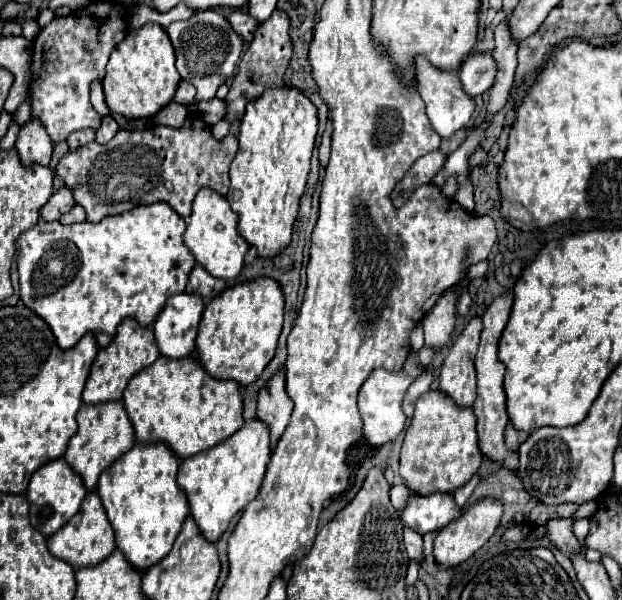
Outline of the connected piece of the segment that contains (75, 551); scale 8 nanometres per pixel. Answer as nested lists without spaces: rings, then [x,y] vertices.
[[[96,492],[86,494],[86,498],[82,500],[82,506],[80,506],[80,512],[76,516],[72,516],[72,520],[68,520],[68,524],[64,524],[64,528],[60,528],[60,532],[56,532],[48,538],[50,554],[64,560],[74,570],[78,570],[82,566],[96,566],[98,562],[108,558],[114,552],[114,548],[116,548],[114,532],[112,532],[112,526],[108,524],[108,518],[104,516],[104,508],[102,508]]]

